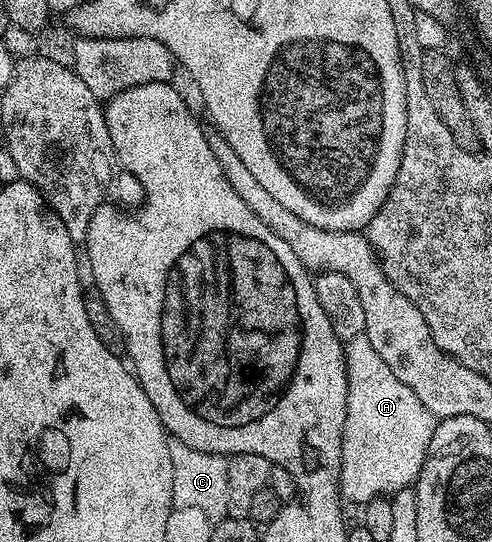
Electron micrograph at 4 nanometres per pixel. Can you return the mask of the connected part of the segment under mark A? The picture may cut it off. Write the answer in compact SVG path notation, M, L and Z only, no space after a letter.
M368 336L347 341L344 364L348 368L348 397L342 430L340 495L345 501L353 500L363 506L372 499L388 498L415 485L438 420L418 402L410 386L394 378L394 370L382 362Z

